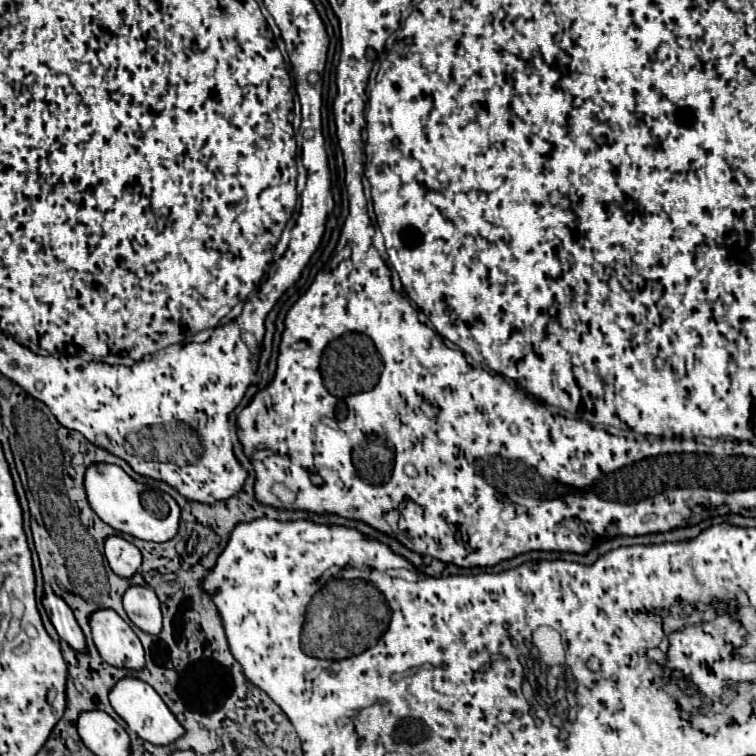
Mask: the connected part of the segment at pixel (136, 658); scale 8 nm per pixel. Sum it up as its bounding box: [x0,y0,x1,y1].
[90,610,144,670]

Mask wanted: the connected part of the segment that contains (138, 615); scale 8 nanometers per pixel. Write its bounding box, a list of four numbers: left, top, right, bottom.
[122,586,160,634]

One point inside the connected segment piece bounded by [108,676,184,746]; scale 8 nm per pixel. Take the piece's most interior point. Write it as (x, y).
(135, 702)

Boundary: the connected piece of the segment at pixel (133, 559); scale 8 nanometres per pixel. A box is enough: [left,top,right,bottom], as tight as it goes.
[104,536,142,578]

